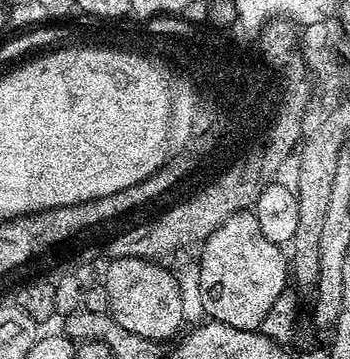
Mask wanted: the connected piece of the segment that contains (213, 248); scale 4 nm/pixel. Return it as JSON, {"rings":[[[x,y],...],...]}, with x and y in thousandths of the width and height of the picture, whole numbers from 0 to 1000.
{"rings":[[[697,588],[634,616],[566,705],[583,875],[606,894],[654,900],[654,911],[737,919],[826,794],[826,727],[811,696],[757,666],[726,591]]]}

